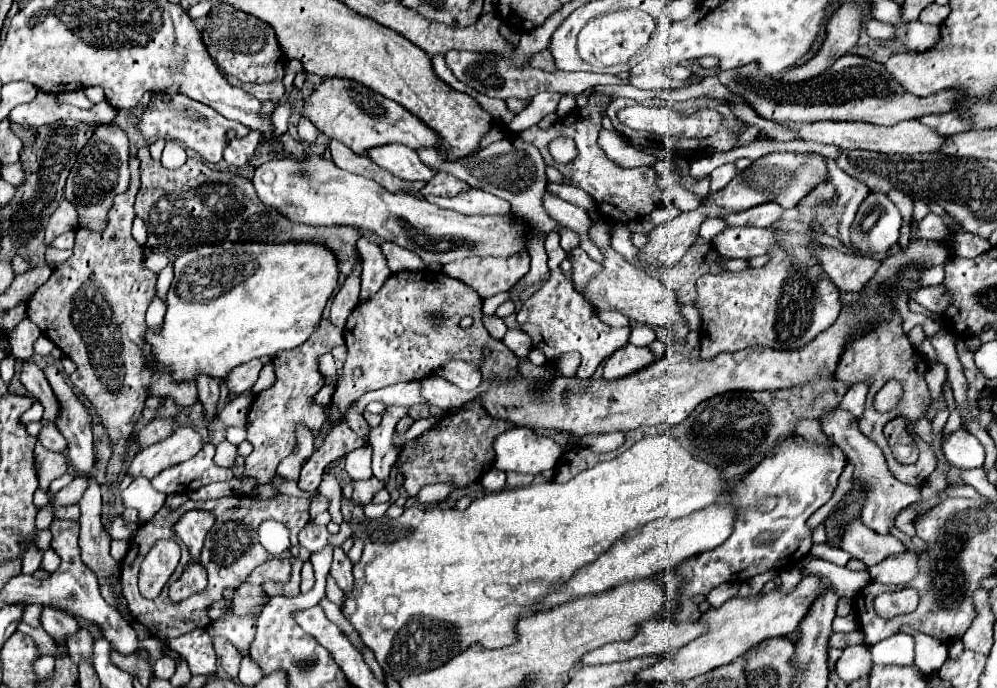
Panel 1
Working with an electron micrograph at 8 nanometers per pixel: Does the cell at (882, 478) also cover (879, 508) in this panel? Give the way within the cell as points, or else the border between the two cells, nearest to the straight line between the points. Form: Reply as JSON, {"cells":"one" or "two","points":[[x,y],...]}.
{"cells":"one","points":[[878,494]]}

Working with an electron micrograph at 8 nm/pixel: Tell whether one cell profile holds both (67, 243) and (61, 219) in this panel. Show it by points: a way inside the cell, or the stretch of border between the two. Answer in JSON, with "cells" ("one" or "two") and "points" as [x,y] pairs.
{"cells":"two","points":[[51,245],[52,241],[56,237],[58,237],[58,235],[74,230]]}

